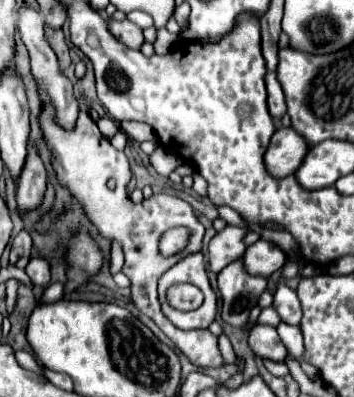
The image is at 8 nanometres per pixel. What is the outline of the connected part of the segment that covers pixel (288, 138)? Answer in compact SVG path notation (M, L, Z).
M291 127L277 129L263 157L267 173L277 179L293 175L299 167L299 161L303 161L303 153L307 153L307 149L309 147L307 143L303 143L303 137L299 137Z

